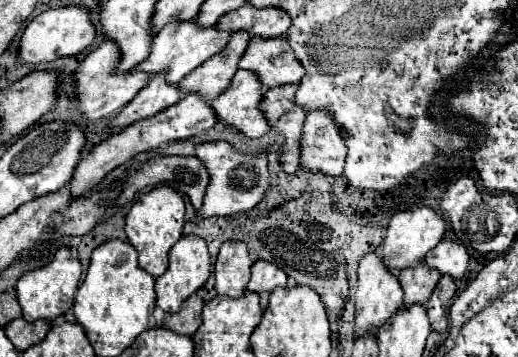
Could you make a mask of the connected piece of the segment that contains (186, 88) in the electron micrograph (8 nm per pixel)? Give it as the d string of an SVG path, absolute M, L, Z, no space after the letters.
M233 33L231 41L227 43L227 47L221 53L207 59L203 65L199 65L195 71L191 71L177 85L181 95L197 93L207 101L213 101L215 97L219 97L219 93L223 93L227 89L227 85L231 83L231 79L237 71L237 63L243 57L247 45L249 45L247 33Z

